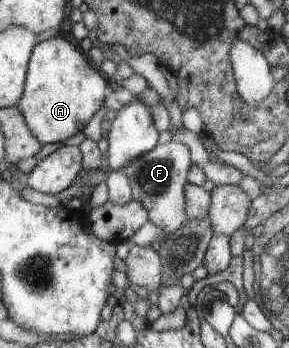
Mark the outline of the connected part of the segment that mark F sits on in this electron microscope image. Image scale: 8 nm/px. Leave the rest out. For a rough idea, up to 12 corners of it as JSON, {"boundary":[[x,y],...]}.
{"boundary":[[170,141],[122,169],[168,235],[190,221],[189,147]]}

